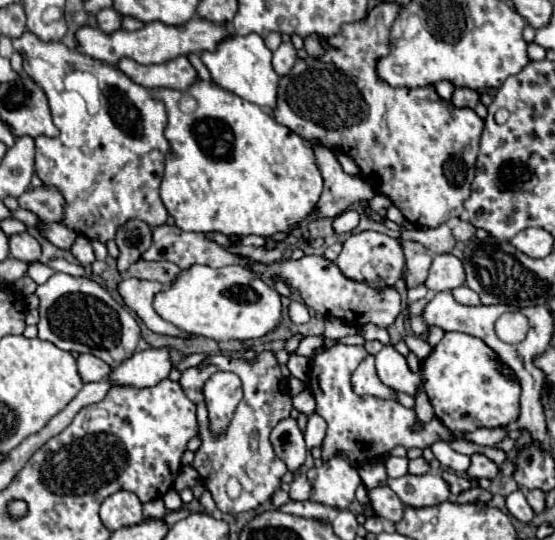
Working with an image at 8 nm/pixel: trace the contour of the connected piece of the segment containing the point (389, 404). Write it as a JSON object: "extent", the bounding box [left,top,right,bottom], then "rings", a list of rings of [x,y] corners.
{"extent":[308,345,506,465],"rings":[[[334,345],[318,355],[312,357],[310,363],[310,371],[308,371],[308,389],[316,399],[316,413],[320,417],[324,417],[324,421],[328,423],[328,431],[326,431],[326,439],[322,443],[324,453],[322,459],[328,461],[330,457],[336,455],[336,451],[346,451],[348,453],[348,461],[358,465],[362,461],[366,461],[368,457],[388,457],[390,451],[398,445],[412,449],[412,447],[432,447],[438,441],[472,441],[478,445],[496,445],[498,441],[506,439],[506,431],[504,429],[476,429],[470,433],[462,433],[456,435],[454,431],[450,431],[438,417],[434,417],[432,421],[428,421],[428,425],[420,431],[414,431],[412,425],[416,423],[416,413],[414,409],[406,409],[402,407],[398,401],[392,399],[378,399],[372,395],[356,395],[352,391],[350,385],[350,377],[356,371],[356,367],[360,365],[360,361],[364,361],[368,357],[368,351],[364,349],[364,345]]]}

